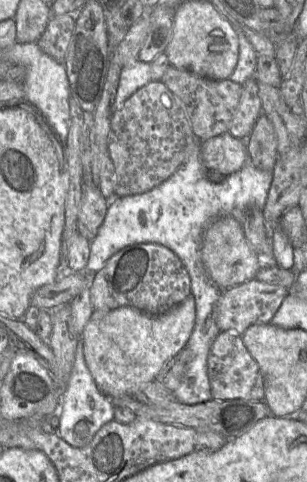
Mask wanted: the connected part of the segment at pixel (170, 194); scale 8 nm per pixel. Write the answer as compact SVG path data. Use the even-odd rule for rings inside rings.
M201 143L194 148L183 165L160 185L143 194L110 199L104 222L91 241L89 260L84 270L95 274L115 253L140 243L163 245L182 261L190 276L196 317L186 345L190 360L174 395L178 402L187 405L212 399L207 360L213 341L221 332L213 319L213 308L222 291L211 281L201 259L203 233L208 224L217 218L231 216L243 224L246 210L251 207L263 210L273 179L273 171L258 169L247 161L239 171L228 176L222 183L213 184L206 179L206 169L200 158L200 145Z

